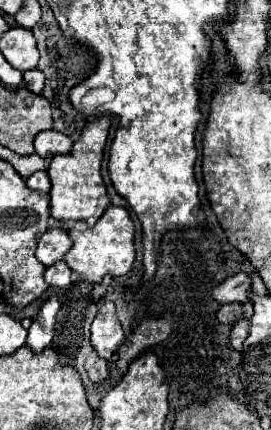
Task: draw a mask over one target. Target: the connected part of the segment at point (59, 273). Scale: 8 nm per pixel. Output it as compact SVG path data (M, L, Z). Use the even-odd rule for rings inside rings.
M59 261L59 263L51 265L51 267L47 267L47 271L45 271L45 281L47 281L47 285L51 285L51 287L65 289L73 279L75 279L75 277L73 277L73 271L67 267L65 261Z

